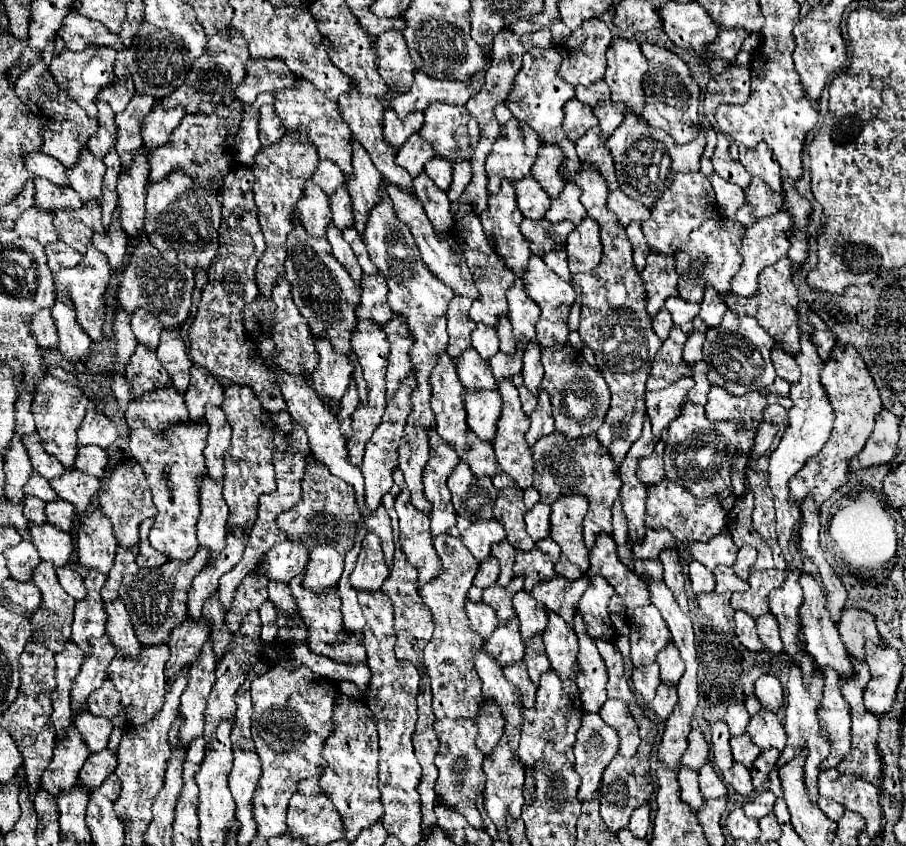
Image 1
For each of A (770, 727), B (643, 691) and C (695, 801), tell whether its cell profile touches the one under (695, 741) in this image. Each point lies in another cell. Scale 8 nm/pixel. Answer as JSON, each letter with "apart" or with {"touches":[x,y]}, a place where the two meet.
{"A":"apart","B":"apart","C":{"touches":[689,768]}}

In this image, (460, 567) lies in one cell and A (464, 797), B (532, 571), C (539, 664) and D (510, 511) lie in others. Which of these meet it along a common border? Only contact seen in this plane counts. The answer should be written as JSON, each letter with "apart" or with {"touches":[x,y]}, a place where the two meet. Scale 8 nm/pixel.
{"A":{"touches":[456,719]},"B":"apart","C":"apart","D":"apart"}

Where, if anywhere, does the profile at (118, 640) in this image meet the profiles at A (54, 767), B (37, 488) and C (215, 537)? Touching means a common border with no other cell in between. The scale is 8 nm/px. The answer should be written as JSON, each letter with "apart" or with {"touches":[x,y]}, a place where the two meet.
{"A":"apart","B":"apart","C":"apart"}

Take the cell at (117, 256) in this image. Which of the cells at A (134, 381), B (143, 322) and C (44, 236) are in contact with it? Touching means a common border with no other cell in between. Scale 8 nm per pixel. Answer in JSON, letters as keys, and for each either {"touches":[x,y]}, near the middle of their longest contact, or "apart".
{"A":"apart","B":"apart","C":"apart"}

